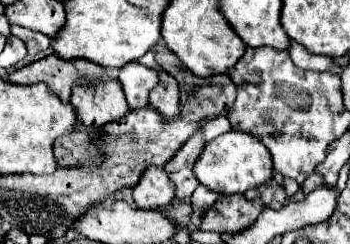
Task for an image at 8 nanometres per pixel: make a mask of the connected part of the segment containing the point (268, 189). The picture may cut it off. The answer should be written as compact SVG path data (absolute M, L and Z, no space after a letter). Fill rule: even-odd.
M269 180L269 182L265 182L265 184L259 184L259 186L255 186L255 188L249 188L249 190L245 192L245 196L249 196L249 200L261 196L261 200L265 202L265 206L269 206L273 200L277 200L279 204L285 202L285 190L283 190L283 186L277 184L275 180Z

